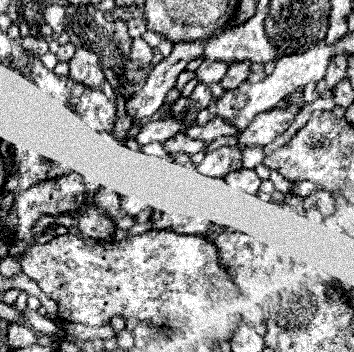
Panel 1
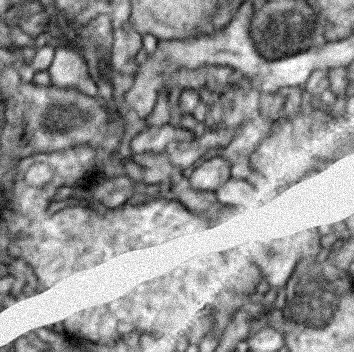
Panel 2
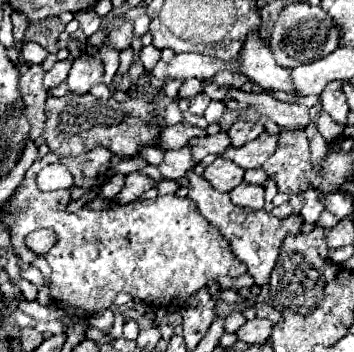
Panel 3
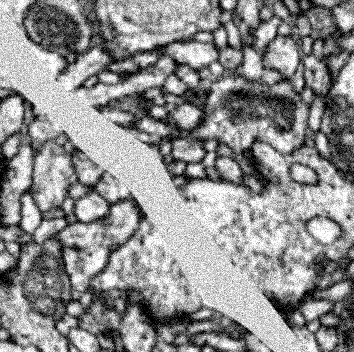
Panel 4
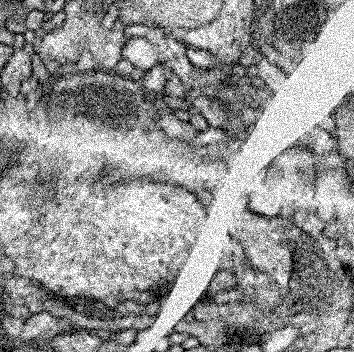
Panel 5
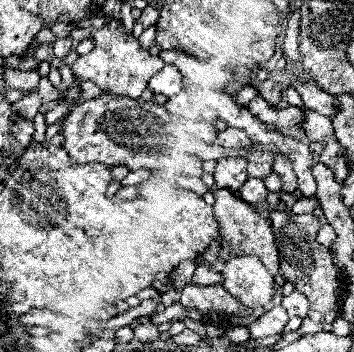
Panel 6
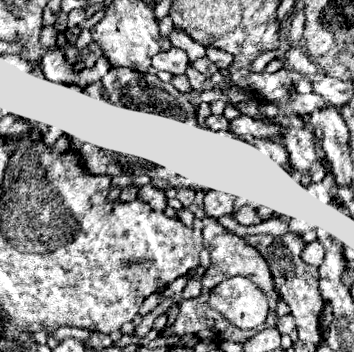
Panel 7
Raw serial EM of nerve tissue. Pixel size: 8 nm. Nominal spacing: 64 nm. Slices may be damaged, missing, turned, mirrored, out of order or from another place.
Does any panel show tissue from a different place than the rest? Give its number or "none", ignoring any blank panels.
none

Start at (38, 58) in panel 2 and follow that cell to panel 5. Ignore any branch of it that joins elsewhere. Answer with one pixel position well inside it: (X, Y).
(20, 68)

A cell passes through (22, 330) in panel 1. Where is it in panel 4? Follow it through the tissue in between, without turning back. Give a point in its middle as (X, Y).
(325, 338)

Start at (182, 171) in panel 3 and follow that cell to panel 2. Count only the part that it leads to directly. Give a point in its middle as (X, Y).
(156, 169)

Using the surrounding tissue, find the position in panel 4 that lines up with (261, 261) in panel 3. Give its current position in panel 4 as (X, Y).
(79, 272)

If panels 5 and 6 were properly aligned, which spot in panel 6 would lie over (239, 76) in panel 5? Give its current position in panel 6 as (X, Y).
(260, 79)

